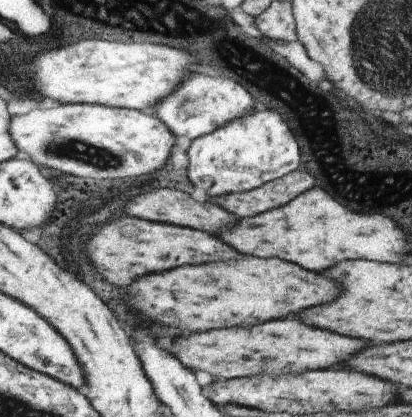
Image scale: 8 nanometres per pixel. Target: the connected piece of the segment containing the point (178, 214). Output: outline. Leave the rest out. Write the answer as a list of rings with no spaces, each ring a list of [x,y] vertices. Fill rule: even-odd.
[[[164,186],[157,188],[157,190],[147,190],[147,192],[140,194],[137,198],[129,200],[123,210],[130,217],[190,227],[211,235],[220,234],[221,231],[231,229],[239,222],[239,218],[236,215],[230,214],[224,207],[217,205],[211,200],[197,202],[191,194],[187,194],[183,190],[174,190]]]

